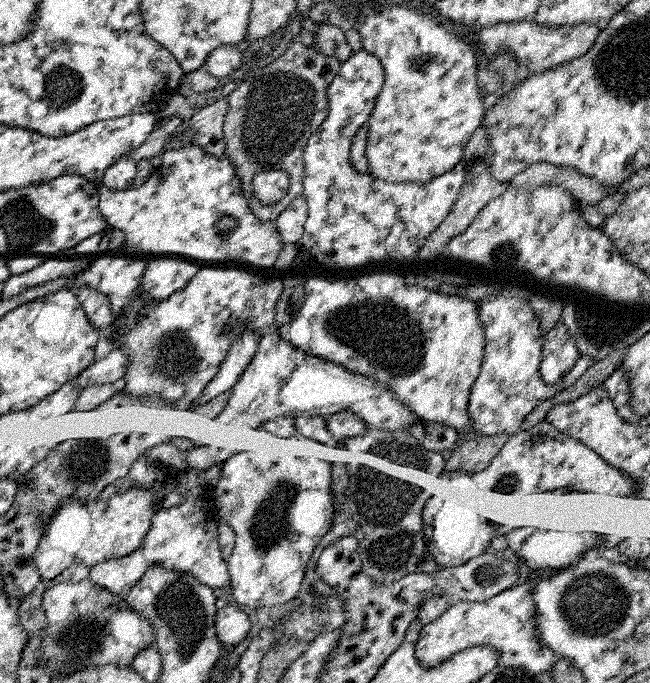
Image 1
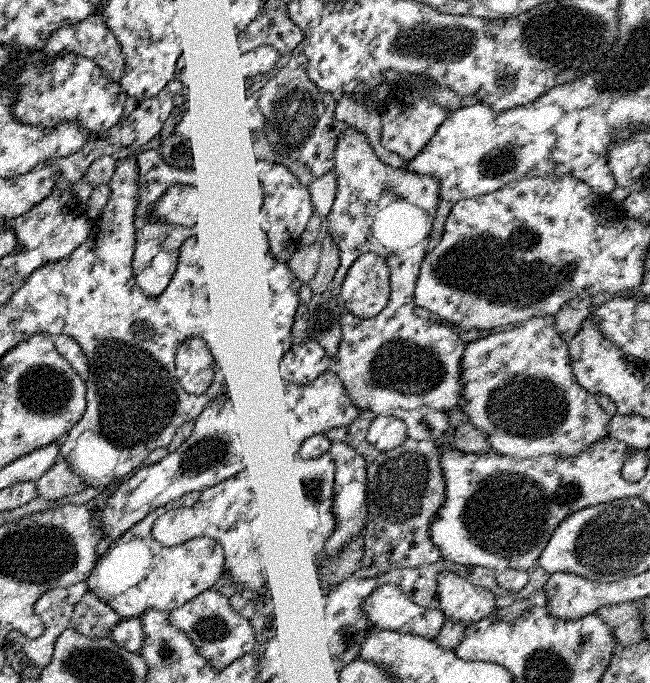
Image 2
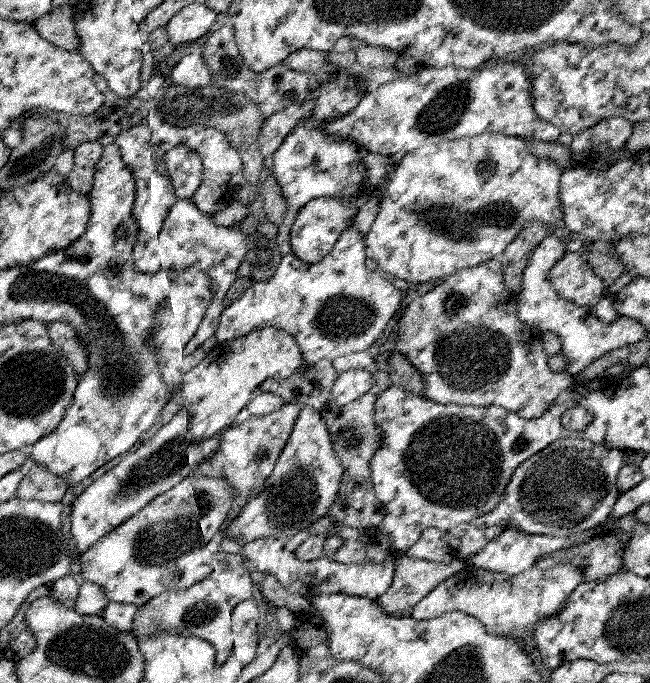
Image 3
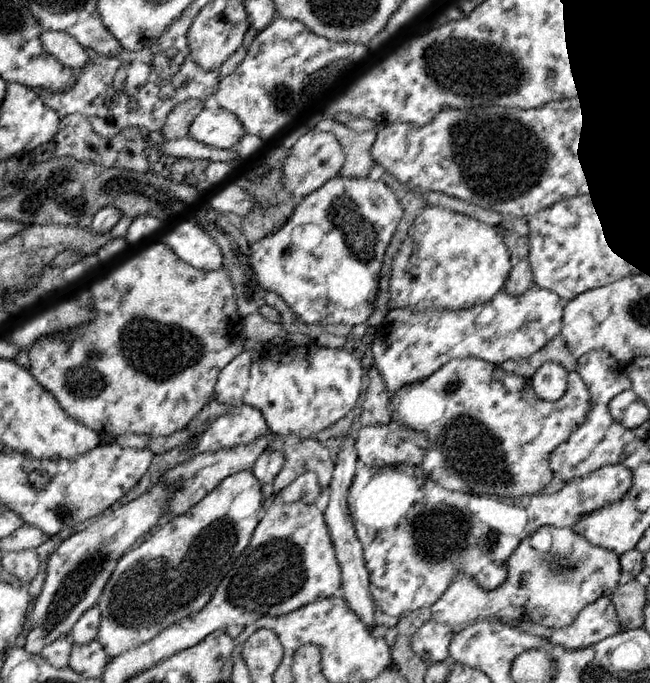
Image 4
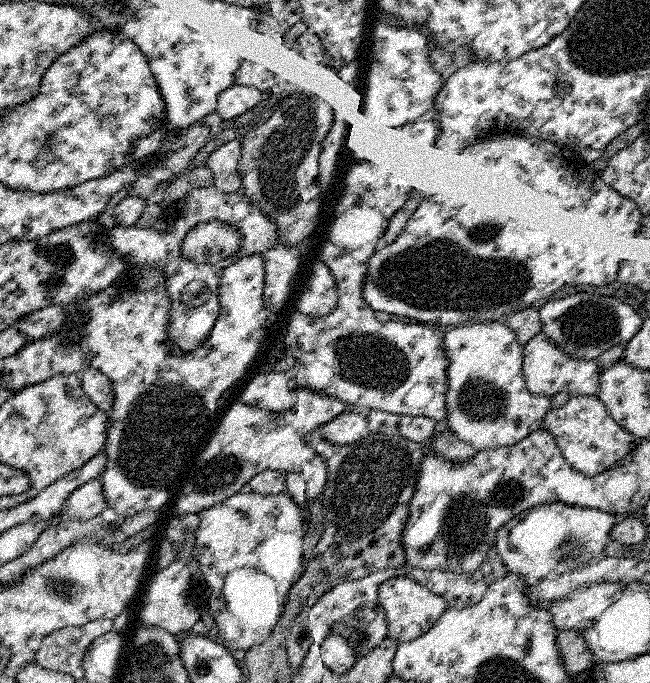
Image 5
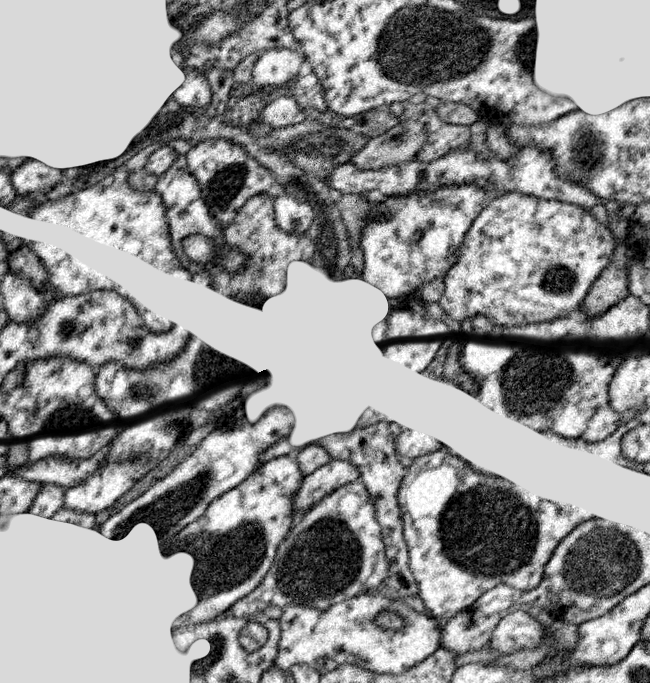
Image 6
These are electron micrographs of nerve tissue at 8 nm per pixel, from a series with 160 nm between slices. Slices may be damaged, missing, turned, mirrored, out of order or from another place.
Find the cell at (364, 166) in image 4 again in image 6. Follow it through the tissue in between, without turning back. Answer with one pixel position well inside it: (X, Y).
(444, 138)

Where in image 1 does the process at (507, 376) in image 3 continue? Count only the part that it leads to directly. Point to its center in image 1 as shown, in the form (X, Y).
(510, 388)

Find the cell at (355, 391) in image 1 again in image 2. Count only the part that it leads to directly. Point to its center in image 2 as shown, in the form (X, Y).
(225, 439)

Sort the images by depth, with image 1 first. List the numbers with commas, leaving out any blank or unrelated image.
1, 5, 2, 3, 6, 4

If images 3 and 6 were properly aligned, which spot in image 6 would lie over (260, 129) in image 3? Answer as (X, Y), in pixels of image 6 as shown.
(334, 169)

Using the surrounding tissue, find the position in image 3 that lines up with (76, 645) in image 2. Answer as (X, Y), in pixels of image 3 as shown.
(70, 634)

